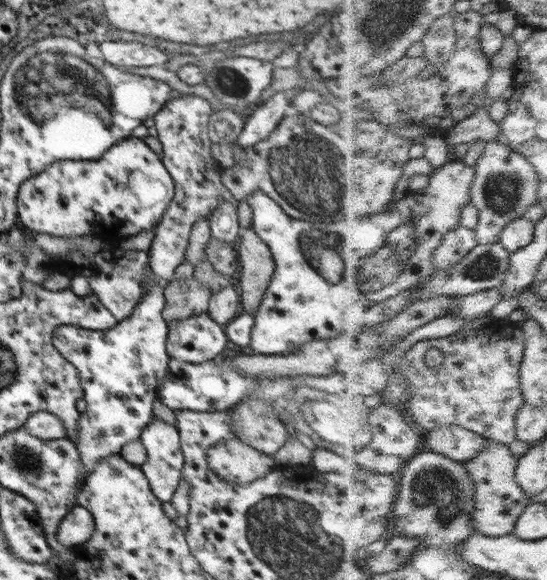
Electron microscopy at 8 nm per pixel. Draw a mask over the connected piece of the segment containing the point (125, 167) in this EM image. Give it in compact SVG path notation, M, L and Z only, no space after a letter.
M132 135L118 143L114 142L112 148L108 147L104 156L94 162L58 160L58 162L52 162L40 174L24 181L16 197L18 225L28 231L31 236L37 234L50 234L57 237L86 235L86 222L90 222L90 228L92 224L98 222L104 228L108 226L114 232L114 212L116 212L116 224L122 224L122 236L136 236L148 228L154 228L174 196L174 180L163 166L160 156L154 150L150 150L143 139Z

